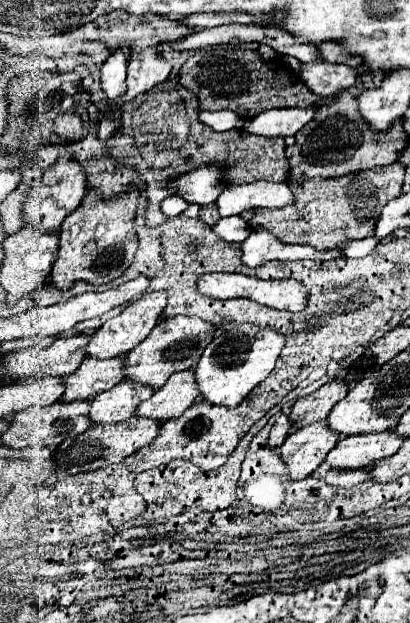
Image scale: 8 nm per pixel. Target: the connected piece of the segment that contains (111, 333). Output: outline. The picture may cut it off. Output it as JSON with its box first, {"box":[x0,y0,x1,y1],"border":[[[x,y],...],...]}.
{"box":[86,291,168,359],"border":[[[154,291],[154,293],[144,293],[138,301],[130,303],[118,317],[106,321],[90,339],[88,347],[86,347],[86,355],[88,357],[96,357],[96,359],[112,359],[112,357],[120,357],[126,355],[128,351],[132,351],[138,343],[142,343],[148,333],[154,329],[154,325],[160,321],[162,311],[166,309],[168,303],[168,293],[166,291]]]}

